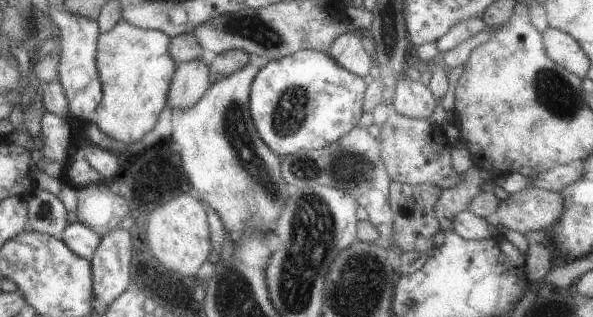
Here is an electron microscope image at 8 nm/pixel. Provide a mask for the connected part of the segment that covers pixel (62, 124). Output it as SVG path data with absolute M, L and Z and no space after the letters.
M46 112L40 120L40 133L44 145L41 153L51 161L67 163L68 149L70 149L70 124L62 116Z

